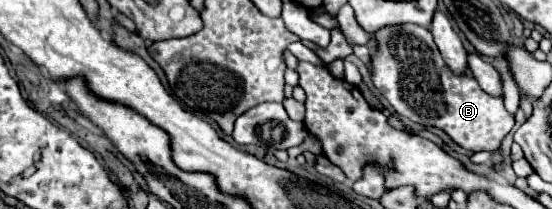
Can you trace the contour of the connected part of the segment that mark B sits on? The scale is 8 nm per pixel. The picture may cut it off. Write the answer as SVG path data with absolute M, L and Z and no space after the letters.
M389 25L375 33L379 51L371 57L373 85L393 109L423 127L443 129L455 143L469 151L495 151L511 131L513 117L503 107L503 97L485 93L471 75L457 77L441 59L431 31L419 25Z

